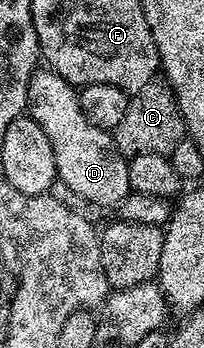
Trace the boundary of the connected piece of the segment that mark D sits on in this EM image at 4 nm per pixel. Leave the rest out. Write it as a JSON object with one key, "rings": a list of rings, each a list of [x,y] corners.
{"rings":[[[49,68],[35,70],[28,84],[28,116],[40,124],[56,160],[57,181],[68,184],[72,192],[84,196],[91,206],[121,207],[130,193],[130,167],[118,151],[111,131],[101,130],[84,116],[79,91]]]}

